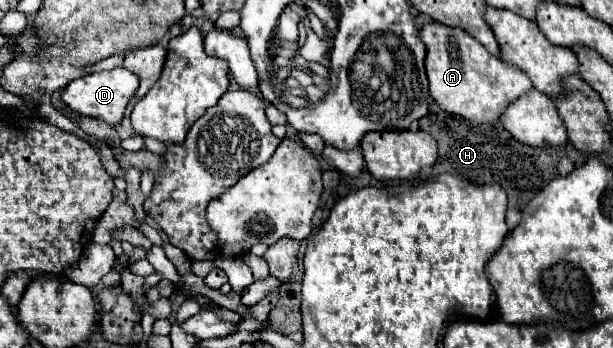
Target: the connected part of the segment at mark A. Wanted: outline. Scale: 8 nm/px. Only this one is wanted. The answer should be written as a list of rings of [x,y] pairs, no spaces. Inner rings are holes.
[[[430,23],[420,29],[420,39],[426,45],[426,75],[430,81],[432,99],[452,115],[468,115],[468,121],[492,125],[516,99],[534,89],[528,75],[516,67],[508,67],[502,59],[490,55],[482,43],[458,27]]]

